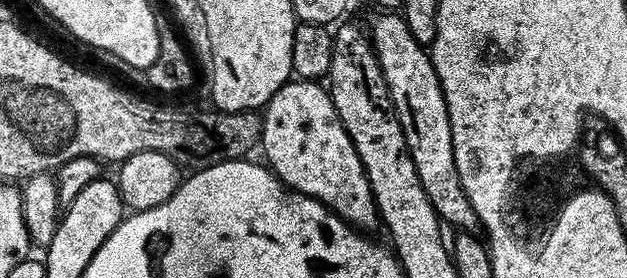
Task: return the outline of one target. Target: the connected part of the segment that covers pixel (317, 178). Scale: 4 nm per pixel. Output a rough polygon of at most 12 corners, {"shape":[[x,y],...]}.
{"shape":[[319,81],[263,107],[267,165],[368,232],[376,201]]}

